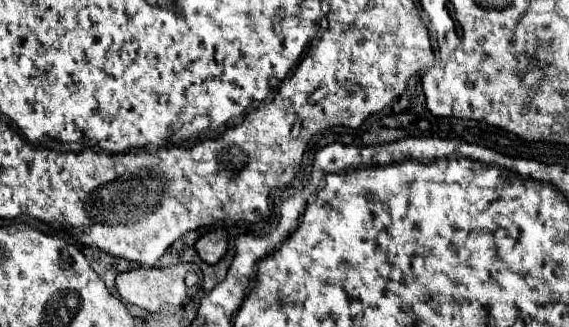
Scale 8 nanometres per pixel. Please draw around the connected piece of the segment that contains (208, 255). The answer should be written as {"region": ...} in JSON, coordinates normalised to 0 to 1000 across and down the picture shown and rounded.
{"region":[[[374,700],[371,713],[360,713],[343,743],[343,761],[360,804],[378,810],[392,792],[392,780],[399,768],[399,713],[392,700]]]}

